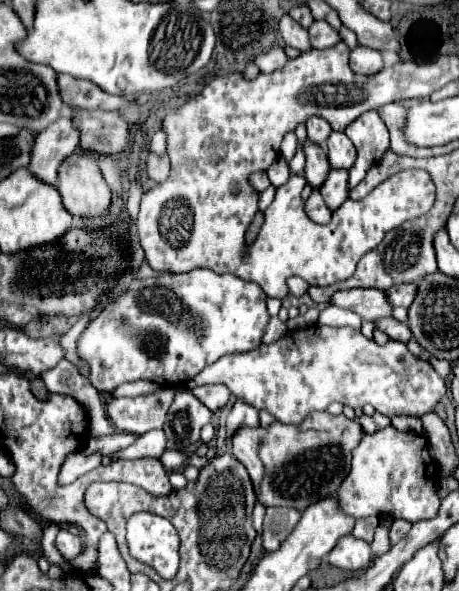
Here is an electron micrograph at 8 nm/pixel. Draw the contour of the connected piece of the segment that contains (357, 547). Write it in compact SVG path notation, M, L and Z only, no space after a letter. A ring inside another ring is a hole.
M346 534L338 540L334 550L328 554L328 562L344 572L350 572L350 574L366 570L372 562L370 544L362 538Z

